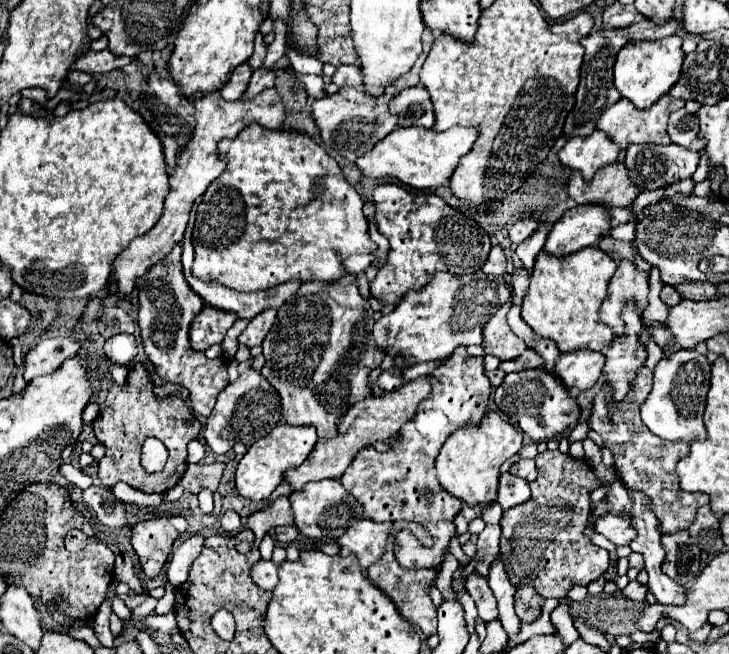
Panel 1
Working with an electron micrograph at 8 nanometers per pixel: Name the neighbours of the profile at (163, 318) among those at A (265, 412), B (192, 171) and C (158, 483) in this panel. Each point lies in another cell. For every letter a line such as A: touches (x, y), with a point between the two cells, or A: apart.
A: touches (216, 400)
B: touches (155, 264)
C: touches (192, 411)

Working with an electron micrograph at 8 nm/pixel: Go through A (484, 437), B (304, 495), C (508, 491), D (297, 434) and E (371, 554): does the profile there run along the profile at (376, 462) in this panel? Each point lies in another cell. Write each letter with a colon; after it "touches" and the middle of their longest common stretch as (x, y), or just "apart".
A: touches (438, 455)
B: touches (351, 495)
C: apart
D: apart
E: touches (377, 520)

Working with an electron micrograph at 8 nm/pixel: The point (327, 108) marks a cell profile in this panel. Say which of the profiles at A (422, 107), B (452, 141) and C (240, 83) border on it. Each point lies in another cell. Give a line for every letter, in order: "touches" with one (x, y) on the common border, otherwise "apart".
A: touches (391, 112)
B: touches (376, 143)
C: apart

